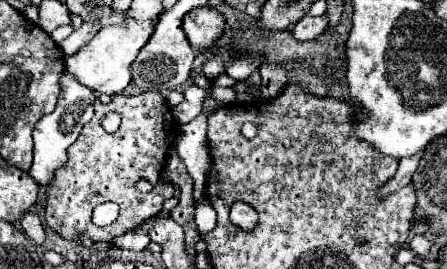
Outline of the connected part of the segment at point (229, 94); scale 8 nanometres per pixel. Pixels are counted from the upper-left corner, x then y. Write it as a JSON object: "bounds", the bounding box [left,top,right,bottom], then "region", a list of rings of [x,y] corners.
{"bounds":[211,86,237,104],"region":[[[213,86],[211,88],[211,98],[215,100],[215,102],[221,102],[221,104],[225,104],[227,100],[237,100],[237,92],[233,90],[233,88],[221,88],[221,86]]]}

